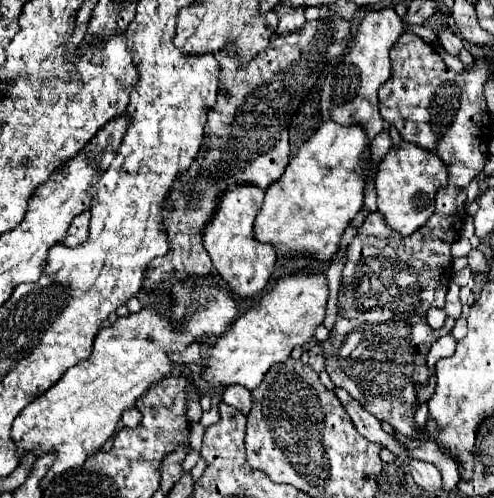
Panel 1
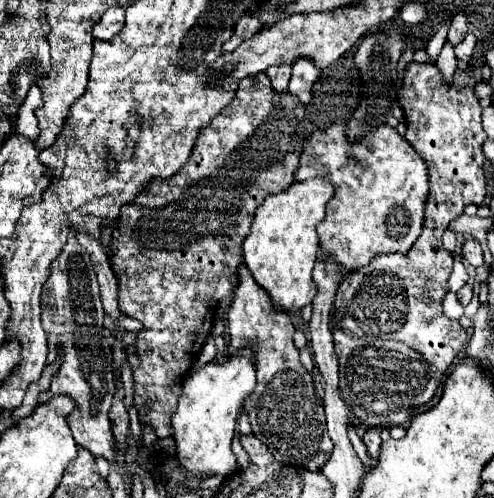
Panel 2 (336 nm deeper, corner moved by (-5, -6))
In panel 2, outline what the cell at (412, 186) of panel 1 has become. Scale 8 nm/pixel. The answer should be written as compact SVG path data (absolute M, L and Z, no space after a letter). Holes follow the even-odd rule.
M344 123L330 125L326 131L312 133L300 155L296 181L312 177L328 177L336 189L334 199L326 207L326 219L318 225L318 237L322 251L332 253L348 273L368 265L372 257L380 253L406 253L420 237L424 205L428 199L428 165L420 153L416 153L416 149L396 133L396 129L382 125L372 135L364 135L364 139L356 145L348 143L344 135Z

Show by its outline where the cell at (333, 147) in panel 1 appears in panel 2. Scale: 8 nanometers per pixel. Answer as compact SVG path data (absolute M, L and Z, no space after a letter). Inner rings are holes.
M316 177L294 181L286 191L270 195L256 209L250 235L242 243L242 257L256 283L262 285L284 311L302 309L310 305L316 295L316 283L312 279L312 267L320 251L316 225L324 221L326 203L332 197L334 185L326 177Z

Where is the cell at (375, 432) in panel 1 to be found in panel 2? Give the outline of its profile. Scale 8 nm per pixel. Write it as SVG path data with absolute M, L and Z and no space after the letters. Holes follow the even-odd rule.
M368 429L368 431L364 433L362 441L364 441L364 445L368 447L368 453L374 455L374 457L378 457L378 453L380 453L380 443L382 443L378 431L376 431L376 429Z

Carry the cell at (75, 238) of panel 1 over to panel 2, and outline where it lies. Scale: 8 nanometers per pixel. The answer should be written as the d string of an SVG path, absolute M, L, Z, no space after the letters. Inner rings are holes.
M68 227L68 241L50 265L50 277L42 289L42 327L48 335L48 363L56 357L58 347L64 347L64 363L60 373L52 379L52 387L40 403L52 399L52 395L72 395L80 403L80 411L68 415L68 425L76 443L88 449L94 457L112 455L112 429L108 411L116 391L112 379L112 347L104 337L104 309L98 293L96 271L90 263L90 255L76 241L76 231Z

